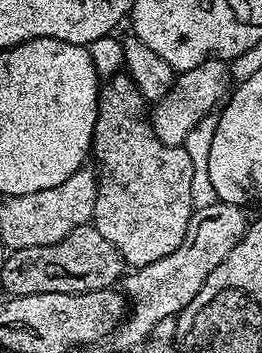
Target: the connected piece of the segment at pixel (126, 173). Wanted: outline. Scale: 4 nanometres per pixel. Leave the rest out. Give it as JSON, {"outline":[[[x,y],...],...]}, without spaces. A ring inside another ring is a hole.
{"outline":[[[120,72],[120,74],[115,75],[108,83],[106,81],[100,87],[98,116],[95,121],[95,137],[93,139],[93,158],[99,161],[99,168],[97,167],[99,187],[97,188],[93,225],[96,230],[101,232],[101,236],[105,236],[105,240],[109,240],[109,244],[113,244],[113,248],[117,248],[117,252],[122,256],[124,263],[131,268],[153,264],[153,260],[161,260],[165,256],[169,256],[169,252],[173,252],[173,248],[177,248],[177,244],[181,244],[181,240],[185,240],[185,232],[189,228],[189,220],[193,213],[191,197],[189,196],[189,188],[193,184],[193,160],[189,160],[189,152],[186,145],[170,146],[169,144],[163,144],[161,140],[156,138],[154,128],[145,117],[145,112],[143,116],[143,109],[146,108],[147,110],[148,106],[148,101],[143,98],[126,73]]]}

